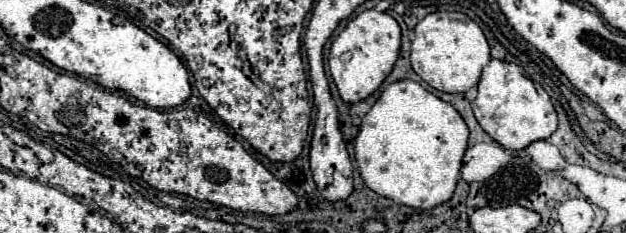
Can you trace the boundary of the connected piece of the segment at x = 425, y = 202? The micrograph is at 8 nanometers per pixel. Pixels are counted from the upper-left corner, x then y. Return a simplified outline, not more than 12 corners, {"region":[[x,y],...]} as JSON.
{"region":[[416,81],[390,83],[354,157],[374,193],[452,197],[468,127]]}

